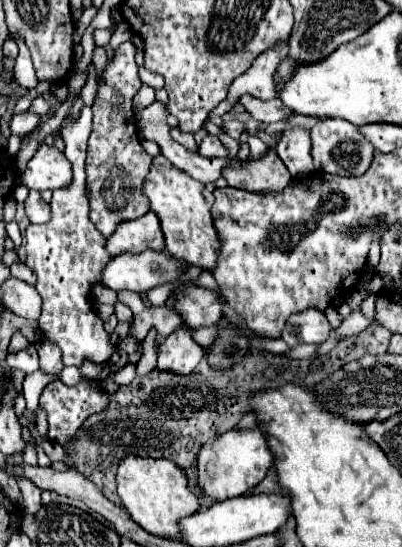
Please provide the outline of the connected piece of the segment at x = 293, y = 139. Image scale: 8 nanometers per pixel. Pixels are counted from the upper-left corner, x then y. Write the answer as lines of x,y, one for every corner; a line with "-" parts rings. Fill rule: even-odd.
291,127
277,143
277,155
287,165
293,179
313,173
311,157
311,131
305,127

